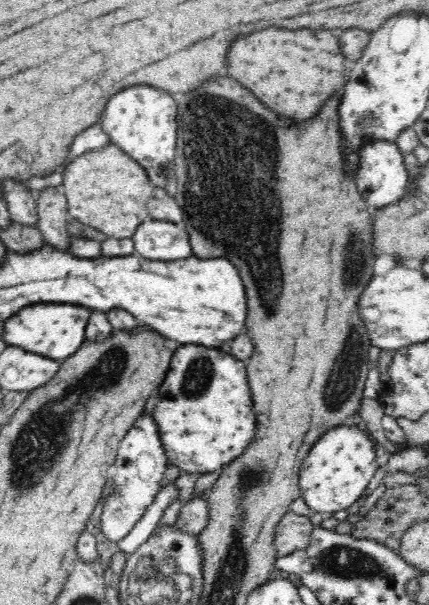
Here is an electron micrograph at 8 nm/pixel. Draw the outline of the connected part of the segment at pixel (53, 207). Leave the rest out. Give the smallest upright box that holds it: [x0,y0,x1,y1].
[37,188,77,252]

